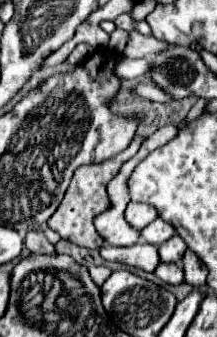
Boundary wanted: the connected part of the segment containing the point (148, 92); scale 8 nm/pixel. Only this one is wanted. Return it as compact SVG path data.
M142 82L140 86L136 86L134 92L136 92L138 96L142 96L142 98L150 98L150 100L154 100L154 102L170 102L170 100L172 100L166 92L158 90L158 86L152 84L152 82Z

